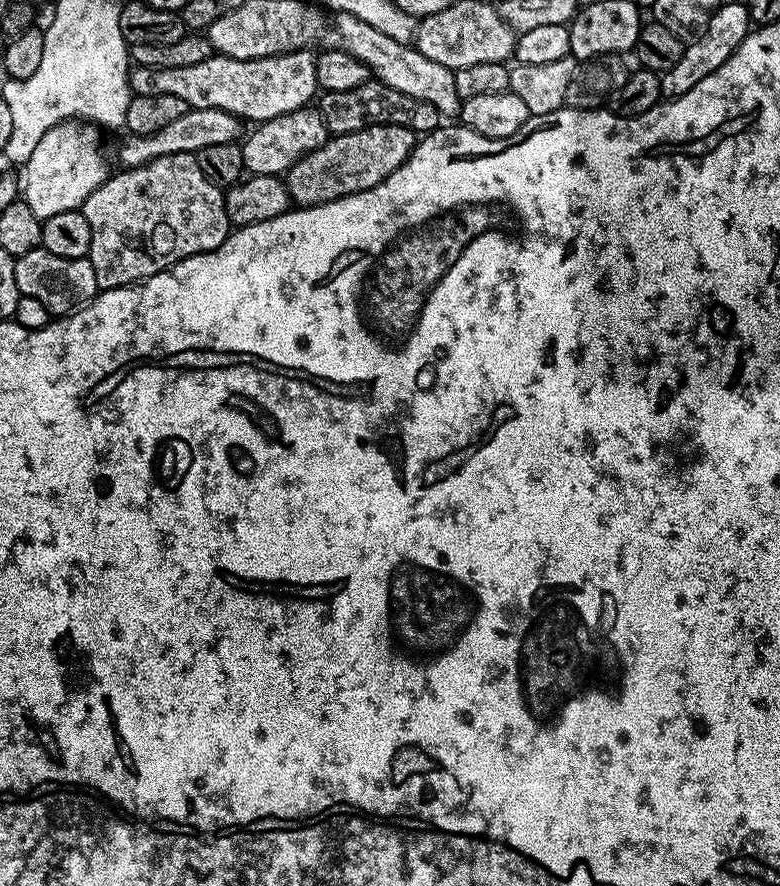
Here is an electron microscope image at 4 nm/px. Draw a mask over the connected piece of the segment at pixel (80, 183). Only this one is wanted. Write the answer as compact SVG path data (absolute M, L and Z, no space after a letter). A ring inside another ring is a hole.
M73 118L54 126L42 134L34 154L23 164L22 199L42 222L62 210L83 209L86 198L98 190L110 175L108 164L100 153L100 136L97 125Z

